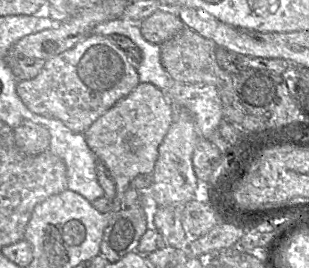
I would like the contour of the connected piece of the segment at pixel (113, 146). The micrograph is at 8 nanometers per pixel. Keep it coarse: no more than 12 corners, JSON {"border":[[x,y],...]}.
{"border":[[139,83],[85,131],[115,208],[152,174],[172,122],[165,91]]}

